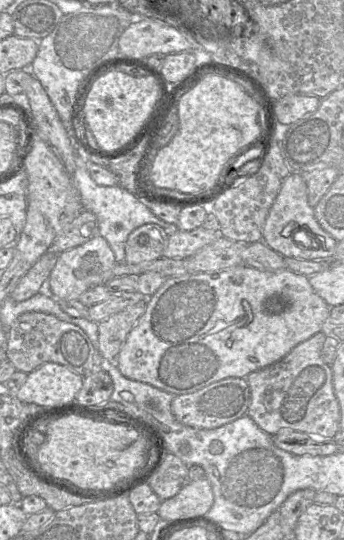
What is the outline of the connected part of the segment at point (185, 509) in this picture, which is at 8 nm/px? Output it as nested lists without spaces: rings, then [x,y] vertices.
[[[206,477],[187,481],[173,497],[162,500],[157,511],[162,522],[203,516],[214,502],[213,490]]]

